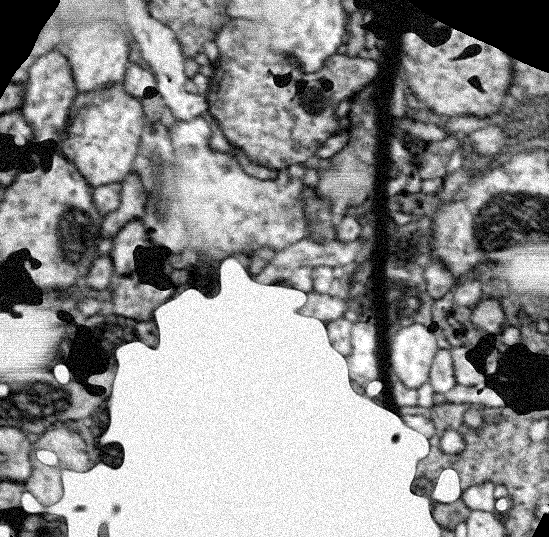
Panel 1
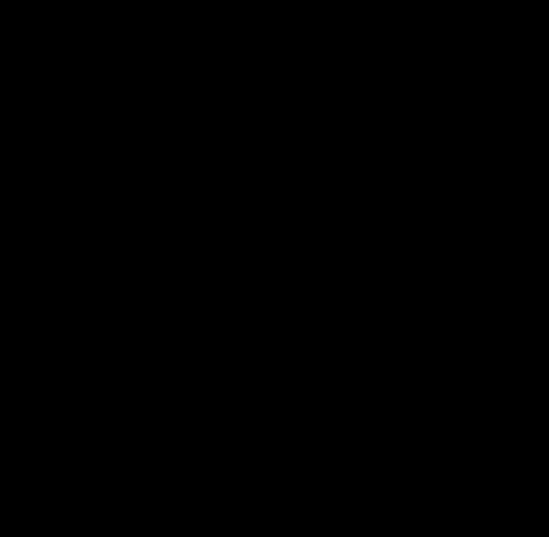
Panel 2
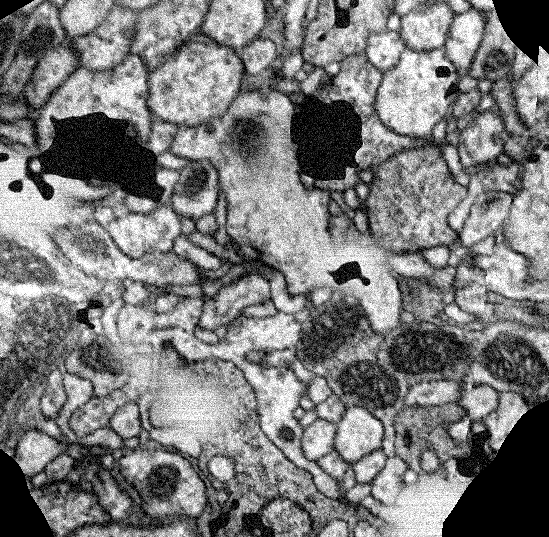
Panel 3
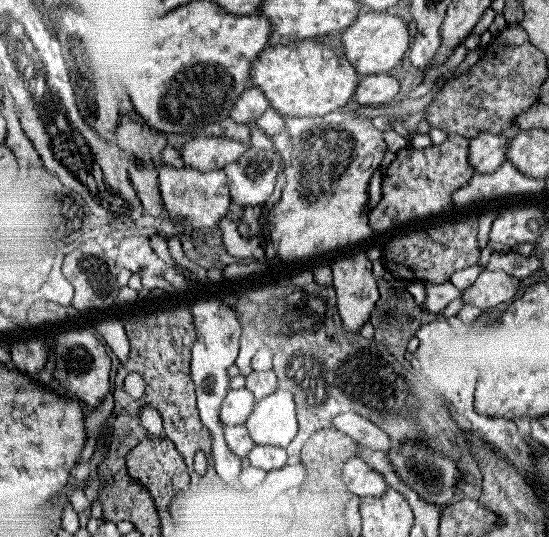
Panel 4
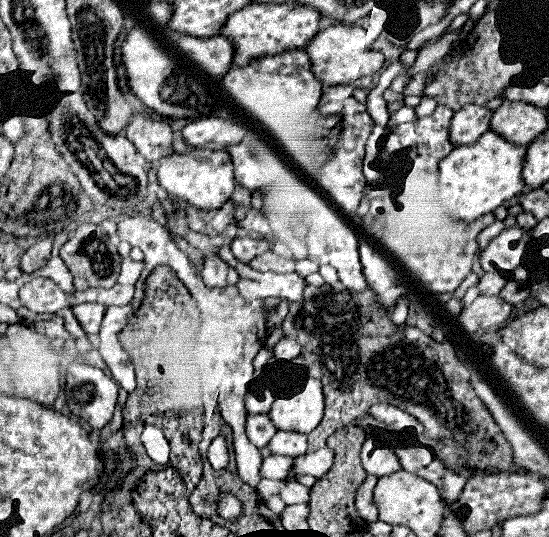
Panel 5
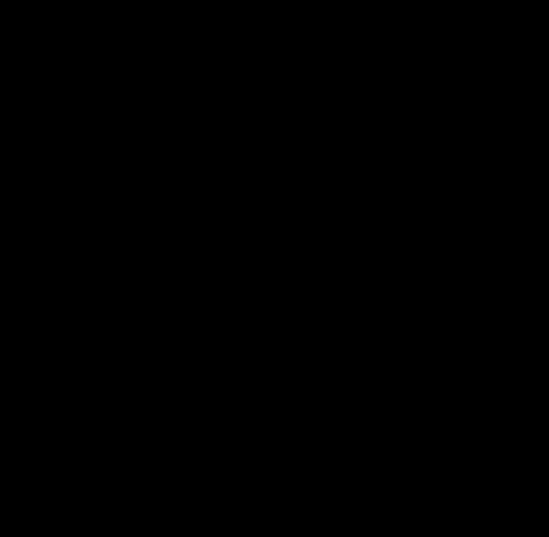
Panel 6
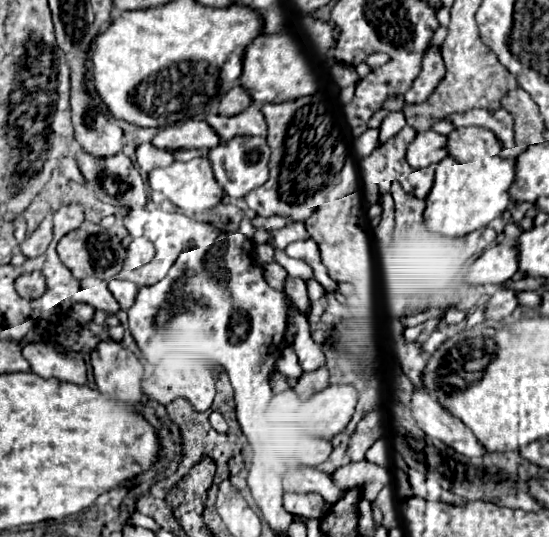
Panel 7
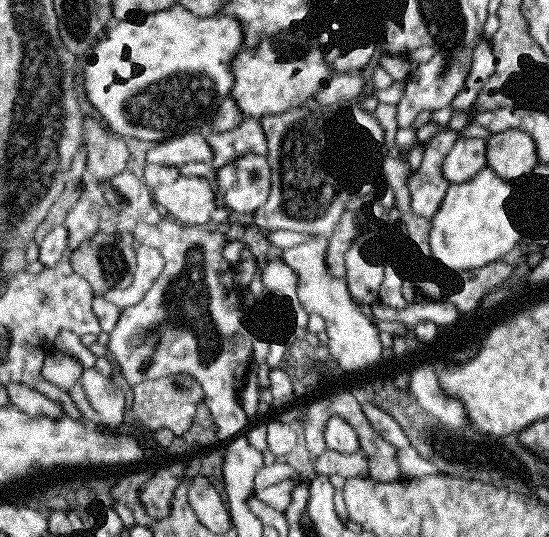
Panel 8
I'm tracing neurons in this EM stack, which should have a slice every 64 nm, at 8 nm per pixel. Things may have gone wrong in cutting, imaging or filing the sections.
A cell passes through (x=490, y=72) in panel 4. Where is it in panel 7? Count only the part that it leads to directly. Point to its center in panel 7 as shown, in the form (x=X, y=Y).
(x=475, y=80)

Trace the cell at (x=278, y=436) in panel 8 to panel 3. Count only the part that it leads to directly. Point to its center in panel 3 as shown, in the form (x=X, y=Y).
(x=365, y=470)

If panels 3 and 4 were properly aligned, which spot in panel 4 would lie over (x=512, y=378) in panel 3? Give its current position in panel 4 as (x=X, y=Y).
(x=414, y=482)

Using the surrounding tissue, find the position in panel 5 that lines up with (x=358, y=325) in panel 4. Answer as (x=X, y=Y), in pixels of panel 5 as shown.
(x=390, y=318)

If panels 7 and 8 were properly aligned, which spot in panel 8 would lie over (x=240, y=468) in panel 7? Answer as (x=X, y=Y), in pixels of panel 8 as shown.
(x=210, y=462)

